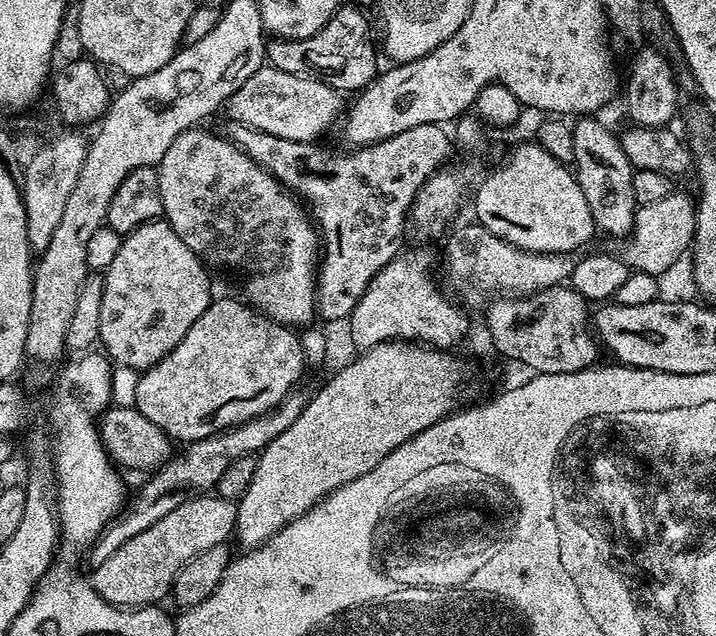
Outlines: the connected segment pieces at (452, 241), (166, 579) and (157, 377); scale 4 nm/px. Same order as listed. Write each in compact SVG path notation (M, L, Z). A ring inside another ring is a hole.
M471 223L458 229L456 233L453 231L447 237L448 249L445 250L444 256L442 252L443 260L445 258L448 262L448 276L452 279L453 286L460 291L459 299L469 309L483 309L501 294L525 297L544 288L563 285L571 277L574 263L571 255L549 256L543 252L524 252L490 234L490 230L486 230L480 223Z
M218 494L189 495L177 508L170 510L166 518L158 518L158 522L150 526L150 530L142 530L142 534L134 534L130 542L116 548L114 554L110 554L110 558L106 558L106 562L102 562L102 566L98 566L91 573L92 584L98 590L98 594L111 604L125 608L155 605L163 596L167 597L171 593L172 583L178 570L182 570L182 566L186 566L186 562L190 562L194 554L198 554L201 550L210 550L210 546L225 543L229 539L227 536L231 537L235 533L236 506L237 501L227 500Z
M216 298L204 311L202 318L198 318L198 322L186 330L186 338L182 338L182 342L178 342L178 346L174 346L174 350L162 358L162 362L140 372L134 406L173 441L201 440L237 428L239 424L245 424L271 408L279 408L280 403L295 389L292 387L299 382L304 364L304 347L293 329L275 324L269 316L262 315L247 303Z

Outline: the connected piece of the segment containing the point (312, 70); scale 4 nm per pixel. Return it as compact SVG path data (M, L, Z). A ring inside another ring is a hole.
M345 3L341 6L330 18L330 22L326 22L326 26L322 26L322 30L318 30L318 34L310 34L310 38L302 38L301 40L269 39L266 44L267 63L286 74L298 74L302 78L314 78L318 82L330 85L341 94L359 93L361 88L371 84L378 75L378 67L376 68L378 48L377 45L376 48L372 45L372 40L368 37L368 20L364 17L367 16L365 9L355 3L352 4Z

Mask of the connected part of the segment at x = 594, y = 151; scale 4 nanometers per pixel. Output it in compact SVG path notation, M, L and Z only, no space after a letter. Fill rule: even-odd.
M580 118L571 125L574 138L574 175L582 194L586 194L586 206L590 206L592 221L597 229L609 232L612 236L627 237L634 226L636 209L638 207L634 196L634 182L632 181L633 166L630 158L622 150L617 133L611 132L600 118Z

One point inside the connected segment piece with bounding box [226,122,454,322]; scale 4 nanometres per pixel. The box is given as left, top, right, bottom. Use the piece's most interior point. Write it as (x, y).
(358, 200)

